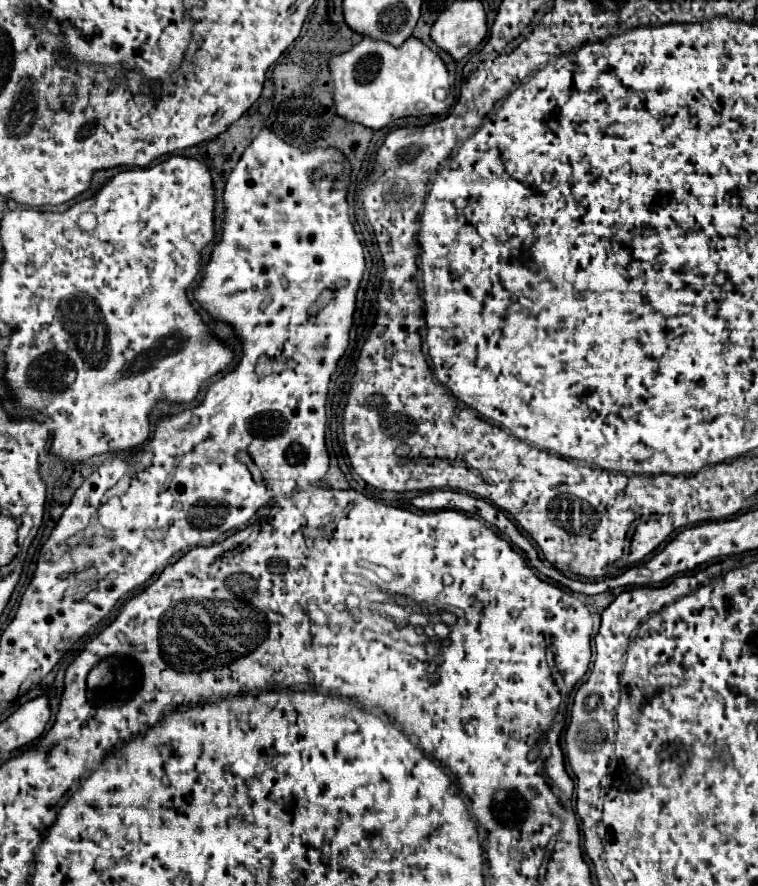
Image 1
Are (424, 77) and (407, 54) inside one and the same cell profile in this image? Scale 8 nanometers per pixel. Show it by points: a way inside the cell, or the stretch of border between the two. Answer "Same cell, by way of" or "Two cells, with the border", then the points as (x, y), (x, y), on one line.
Same cell, by way of (423, 76)

